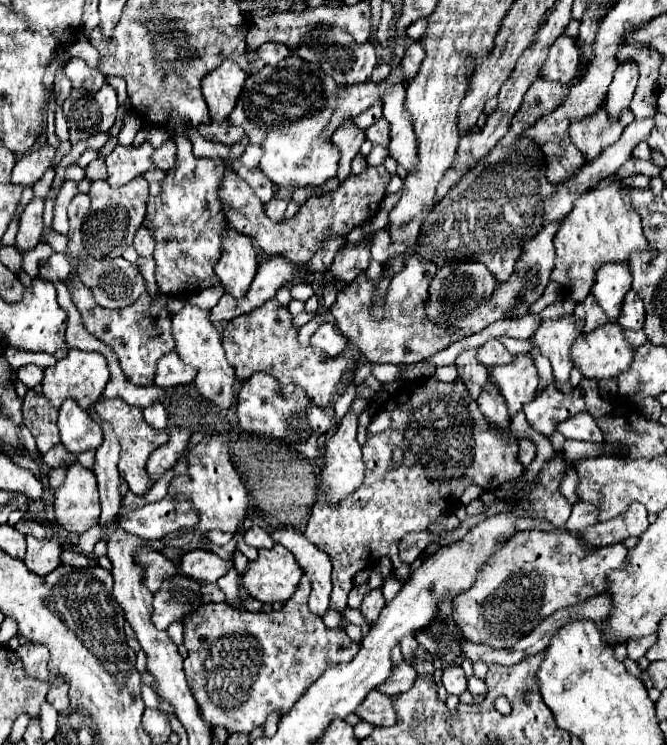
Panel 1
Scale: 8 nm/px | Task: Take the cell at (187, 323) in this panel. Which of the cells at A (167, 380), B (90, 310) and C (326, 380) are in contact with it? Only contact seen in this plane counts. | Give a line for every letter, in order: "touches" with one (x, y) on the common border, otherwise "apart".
A: touches (186, 364)
B: touches (172, 333)
C: touches (225, 356)

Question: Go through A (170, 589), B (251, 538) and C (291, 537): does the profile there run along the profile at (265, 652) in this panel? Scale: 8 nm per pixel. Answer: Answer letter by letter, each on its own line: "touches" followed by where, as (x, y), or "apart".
A: touches (190, 612)
B: apart
C: touches (309, 595)

